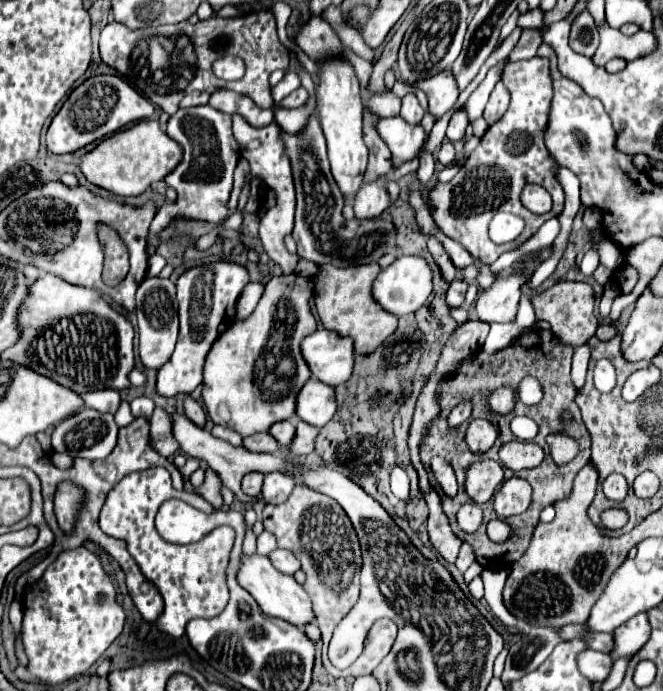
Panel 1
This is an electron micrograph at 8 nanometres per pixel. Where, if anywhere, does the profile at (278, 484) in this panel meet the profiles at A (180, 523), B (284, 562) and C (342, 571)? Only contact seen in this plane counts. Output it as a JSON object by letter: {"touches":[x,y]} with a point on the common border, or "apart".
{"A":"apart","B":"apart","C":{"touches":[282,501]}}

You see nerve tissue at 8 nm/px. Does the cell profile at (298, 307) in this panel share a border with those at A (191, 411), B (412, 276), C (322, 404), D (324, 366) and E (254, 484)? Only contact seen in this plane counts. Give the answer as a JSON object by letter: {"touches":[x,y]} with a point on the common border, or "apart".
{"A":{"touches":[205,411]},"B":"apart","C":{"touches":[297,394]},"D":{"touches":[303,354]},"E":"apart"}

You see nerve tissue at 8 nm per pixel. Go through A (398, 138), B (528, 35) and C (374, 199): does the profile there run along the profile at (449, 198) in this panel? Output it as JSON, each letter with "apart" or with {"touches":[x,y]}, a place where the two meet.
{"A":"apart","B":{"touches":[521,59]},"C":"apart"}

